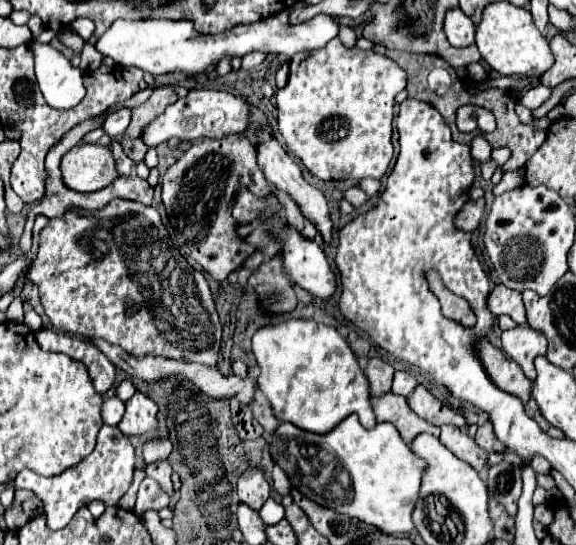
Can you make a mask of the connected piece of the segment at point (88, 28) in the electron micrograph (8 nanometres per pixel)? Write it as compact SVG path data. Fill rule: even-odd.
M77 19L77 21L71 23L71 27L73 27L75 33L79 33L85 41L89 41L89 37L93 35L93 29L95 29L95 25L93 25L91 19Z

